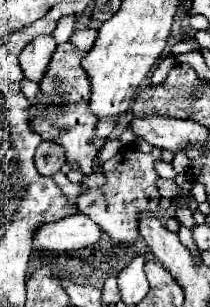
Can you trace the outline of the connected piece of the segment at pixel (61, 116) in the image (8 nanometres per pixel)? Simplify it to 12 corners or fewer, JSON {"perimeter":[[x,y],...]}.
{"perimeter":[[58,44],[32,102],[32,130],[92,174],[104,146],[88,110],[84,54]]}

